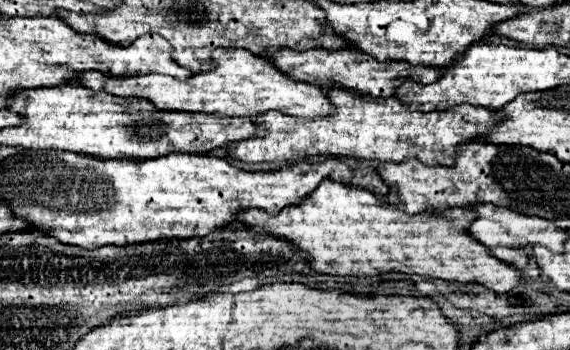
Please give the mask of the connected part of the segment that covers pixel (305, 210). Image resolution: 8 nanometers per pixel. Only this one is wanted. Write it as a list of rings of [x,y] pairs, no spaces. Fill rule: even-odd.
[[[325,179],[301,205],[285,207],[279,215],[269,215],[261,209],[249,209],[239,213],[239,221],[249,229],[259,229],[277,237],[285,237],[289,243],[307,251],[311,259],[311,269],[317,273],[341,275],[341,277],[373,277],[389,271],[399,273],[417,273],[431,279],[459,281],[459,283],[479,283],[495,293],[509,293],[521,281],[523,275],[519,269],[511,267],[505,261],[499,261],[483,243],[471,239],[469,227],[477,219],[473,209],[447,209],[443,213],[419,213],[409,215],[405,211],[395,211],[391,205],[385,205],[377,195],[367,189],[335,183]]]

